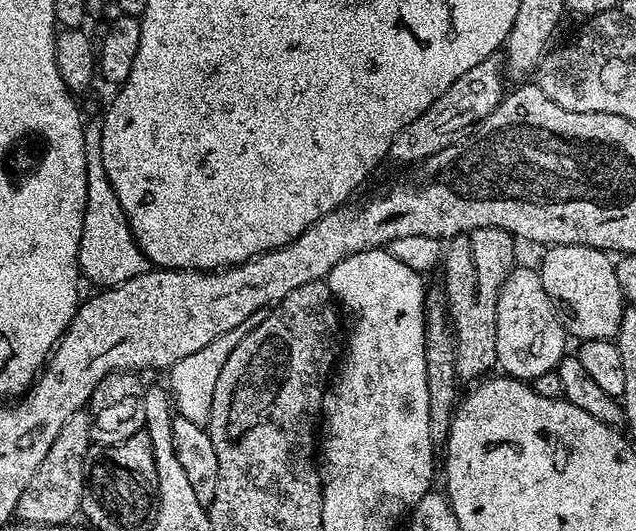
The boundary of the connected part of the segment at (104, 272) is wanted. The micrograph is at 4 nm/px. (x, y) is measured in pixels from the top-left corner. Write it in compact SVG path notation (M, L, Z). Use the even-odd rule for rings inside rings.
M98 121L86 123L83 139L87 157L87 199L83 213L83 231L79 237L79 269L82 277L96 282L96 287L120 286L125 280L148 269L147 257L139 250L131 234L125 212L107 179L105 164L101 160L102 125Z

